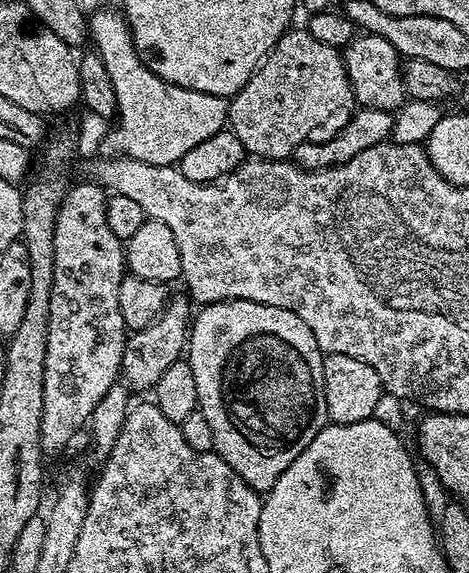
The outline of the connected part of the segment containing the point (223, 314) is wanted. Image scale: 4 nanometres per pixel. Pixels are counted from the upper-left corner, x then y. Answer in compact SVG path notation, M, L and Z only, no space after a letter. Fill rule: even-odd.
M218 301L202 306L190 322L185 359L197 383L198 412L205 415L205 423L209 423L209 431L213 433L214 452L260 495L269 492L273 483L281 479L285 467L329 423L323 382L324 356L317 339L313 339L313 331L293 311L281 307L252 301Z

